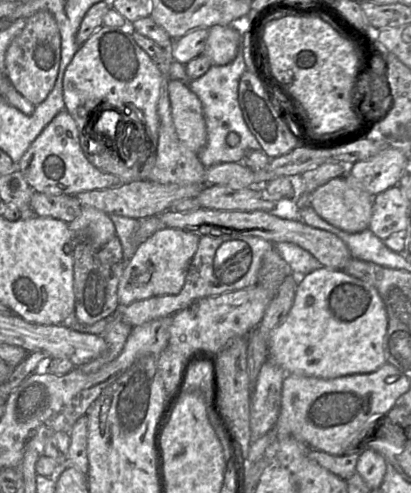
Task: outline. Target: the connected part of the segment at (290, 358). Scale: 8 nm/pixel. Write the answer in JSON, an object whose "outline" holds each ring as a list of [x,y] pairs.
{"outline":[[[321,268],[298,284],[292,308],[268,339],[268,359],[287,374],[333,379],[369,374],[386,363],[386,308],[370,284],[342,270]]]}

